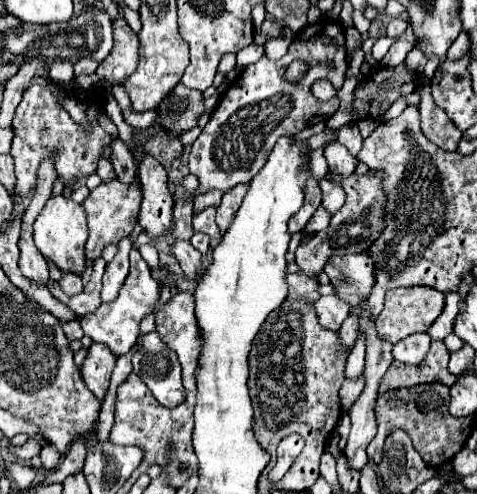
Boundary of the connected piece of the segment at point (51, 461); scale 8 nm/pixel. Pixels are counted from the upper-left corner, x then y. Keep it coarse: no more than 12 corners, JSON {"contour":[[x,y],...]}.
{"contour":[[45,445],[41,461],[45,469],[55,469],[61,453],[53,445]]}

